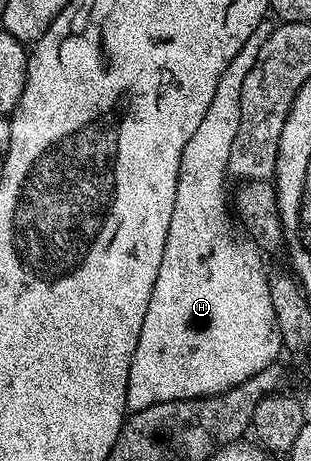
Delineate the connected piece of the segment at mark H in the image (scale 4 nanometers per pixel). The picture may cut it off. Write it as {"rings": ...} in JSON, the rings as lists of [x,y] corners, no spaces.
{"rings":[[[269,19],[262,20],[260,26],[256,26],[256,30],[252,30],[252,38],[248,38],[248,42],[244,42],[244,46],[240,46],[240,54],[236,54],[236,58],[232,58],[232,62],[228,62],[224,74],[220,74],[220,82],[216,82],[216,94],[212,94],[212,102],[208,105],[204,119],[200,121],[200,126],[196,126],[192,138],[188,138],[188,142],[184,146],[184,154],[180,154],[180,170],[176,182],[176,206],[172,210],[172,222],[168,222],[168,238],[164,242],[164,258],[160,258],[160,274],[156,274],[156,286],[152,286],[152,298],[148,302],[148,310],[144,314],[144,326],[140,330],[140,338],[136,342],[136,350],[128,374],[126,407],[130,412],[139,412],[148,406],[156,406],[160,402],[169,400],[195,400],[201,396],[221,396],[229,388],[240,386],[260,370],[275,363],[279,359],[278,351],[283,351],[282,335],[278,329],[276,314],[272,310],[270,282],[267,273],[265,271],[262,273],[262,268],[258,265],[259,253],[249,243],[246,245],[234,240],[233,234],[230,233],[230,220],[226,217],[228,204],[227,201],[225,204],[222,194],[222,179],[227,179],[228,176],[226,167],[228,158],[232,154],[232,142],[236,142],[236,130],[240,130],[240,86],[244,86],[244,78],[248,78],[248,70],[252,70],[252,66],[256,66],[256,58],[264,46],[264,42],[268,42],[268,38],[274,33],[275,25],[270,23]]]}

